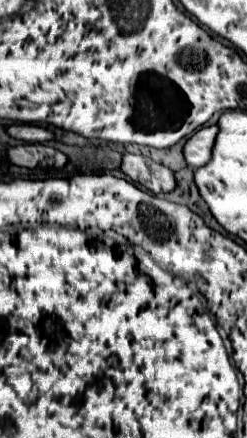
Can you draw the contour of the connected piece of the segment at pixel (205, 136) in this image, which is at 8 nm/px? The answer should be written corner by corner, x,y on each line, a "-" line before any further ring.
205,126
199,132
195,132
187,144
185,144
185,160
189,162
189,166
193,166
193,170
205,166
211,160
211,150
217,138
219,126

